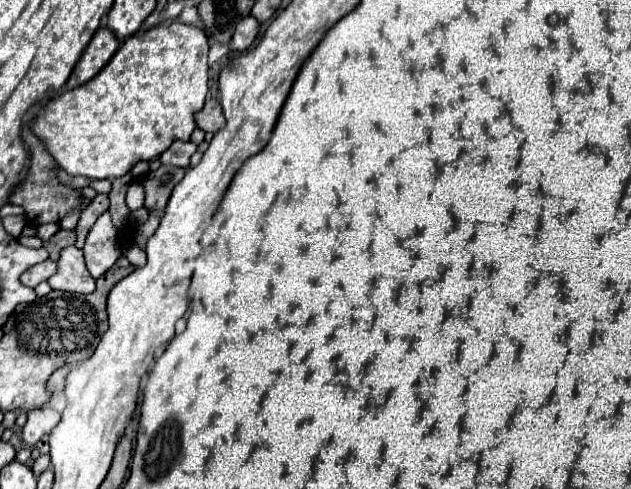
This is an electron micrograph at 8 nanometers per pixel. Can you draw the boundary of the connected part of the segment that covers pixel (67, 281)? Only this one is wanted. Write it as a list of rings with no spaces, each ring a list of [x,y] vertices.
[[[67,246],[61,250],[57,272],[47,280],[53,290],[63,290],[71,294],[91,294],[95,290],[95,280],[85,268],[83,250]]]

